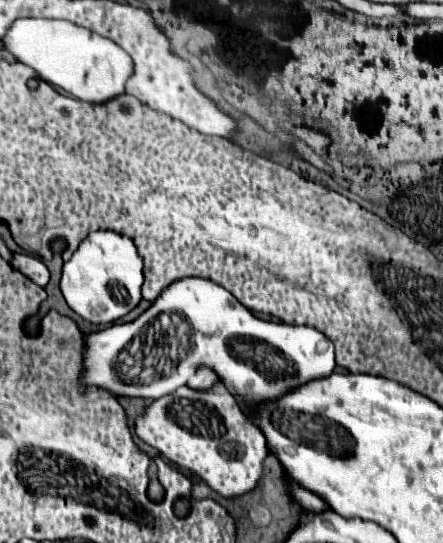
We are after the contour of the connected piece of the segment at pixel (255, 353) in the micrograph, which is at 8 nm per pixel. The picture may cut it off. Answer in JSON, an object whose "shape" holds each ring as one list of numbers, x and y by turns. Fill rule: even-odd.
{"shape":[[202,279,176,281,176,285,164,289,164,293,154,301,154,305,148,311,144,311,136,321,124,325,116,323,100,331,86,333,84,337,86,339,84,339,80,383,84,387,88,385,88,387,106,389,116,399,120,397,158,399,186,385,194,369,198,369,200,365,208,365,218,373,218,377,222,377,222,383,230,389,230,393,234,393,234,397,238,397,238,401,268,401,270,397,278,397,278,393,288,393,290,389,294,389,294,385,302,385,302,381,310,381,310,377,326,377,336,367,334,345,320,331,312,327,298,327,298,325,258,319,244,305,240,305,236,297,228,293,224,287],[162,313,170,317,180,315,180,319,184,319,184,333,166,335,166,337,160,335,160,341,148,335,146,329,154,325,154,321]]}

